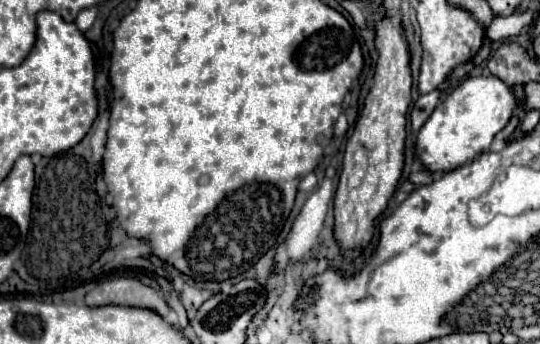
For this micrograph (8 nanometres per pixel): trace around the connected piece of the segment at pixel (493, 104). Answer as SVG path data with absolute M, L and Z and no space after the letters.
M492 74L470 76L456 84L418 132L416 150L424 168L430 172L442 172L472 162L476 154L490 148L492 138L508 124L516 106L518 98L510 86Z

